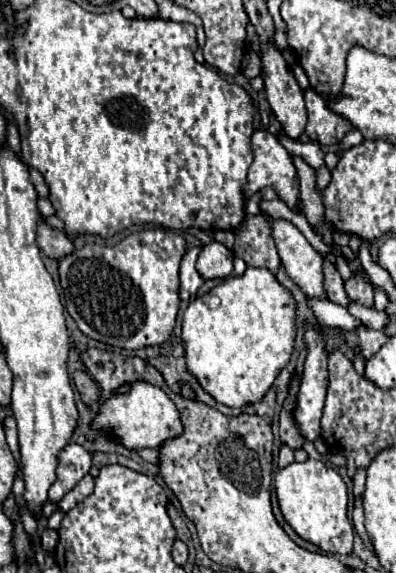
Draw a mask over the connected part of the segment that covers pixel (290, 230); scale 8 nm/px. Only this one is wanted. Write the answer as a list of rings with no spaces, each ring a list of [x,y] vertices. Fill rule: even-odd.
[[[272,217],[270,221],[280,261],[286,267],[290,279],[300,287],[302,293],[306,293],[308,299],[326,299],[322,271],[324,259],[320,257],[320,253],[306,241],[306,237],[292,223]]]

